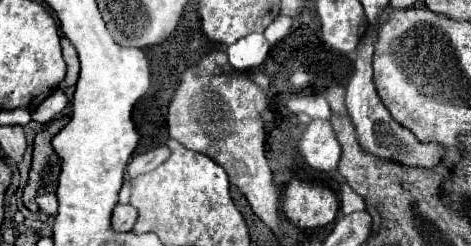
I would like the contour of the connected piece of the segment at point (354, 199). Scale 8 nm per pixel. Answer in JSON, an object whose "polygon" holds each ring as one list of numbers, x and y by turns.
{"polygon":[[339,184,339,202,341,202,341,214,349,214,353,210,365,210,365,202,359,194,353,194,353,190,347,184]]}

